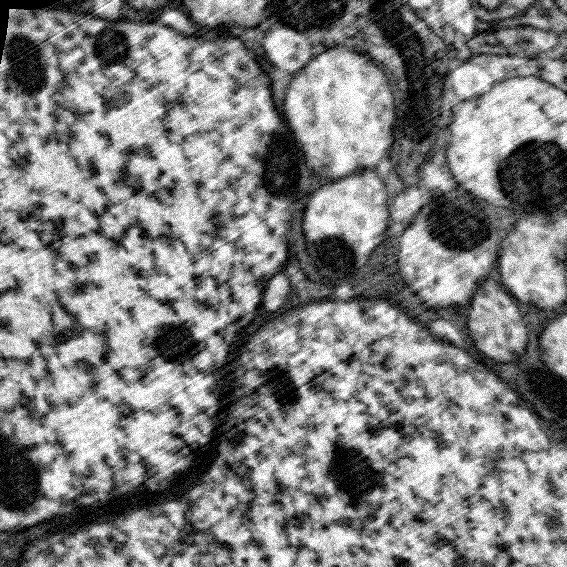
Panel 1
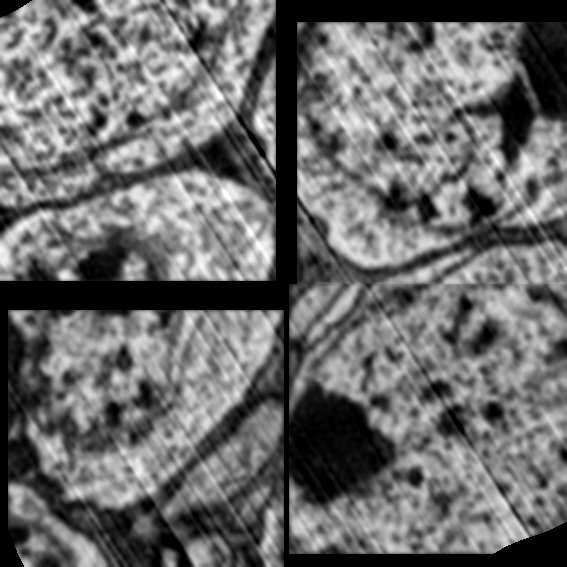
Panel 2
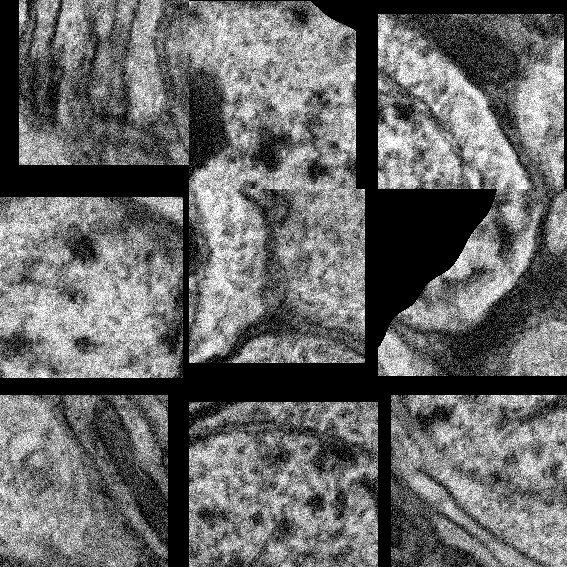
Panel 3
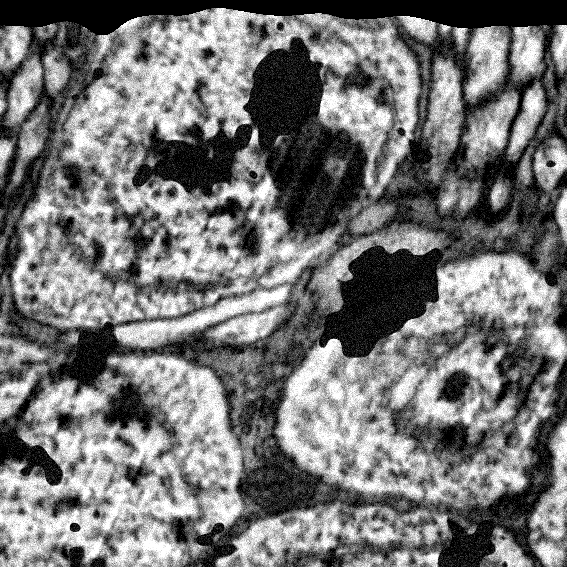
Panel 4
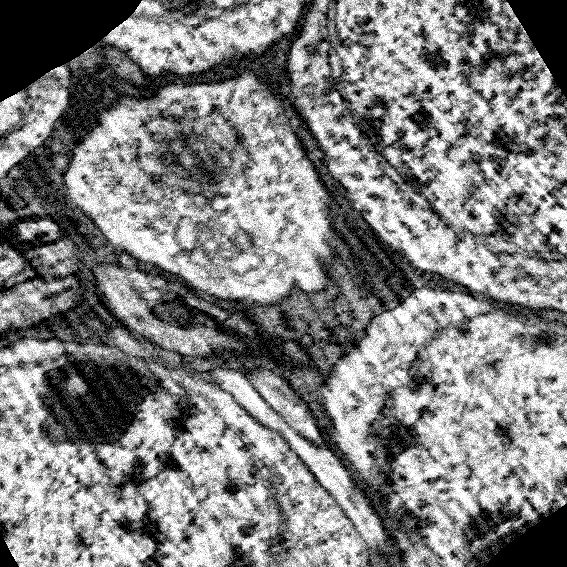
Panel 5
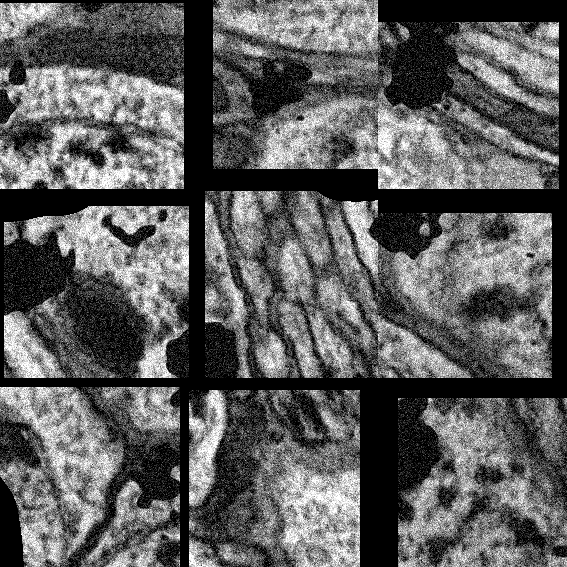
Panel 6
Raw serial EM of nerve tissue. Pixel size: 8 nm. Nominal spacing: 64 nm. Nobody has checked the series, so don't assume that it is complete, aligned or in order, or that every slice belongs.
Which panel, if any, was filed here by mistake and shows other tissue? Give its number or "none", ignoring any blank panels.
1

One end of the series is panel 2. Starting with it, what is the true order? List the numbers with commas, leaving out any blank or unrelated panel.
2, 4, 5, 3, 6

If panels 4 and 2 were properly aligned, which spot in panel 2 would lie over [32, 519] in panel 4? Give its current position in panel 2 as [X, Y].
[463, 53]

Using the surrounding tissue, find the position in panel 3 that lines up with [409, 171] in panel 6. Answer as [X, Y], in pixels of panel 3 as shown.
[26, 485]

